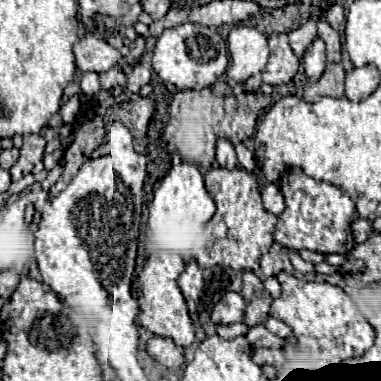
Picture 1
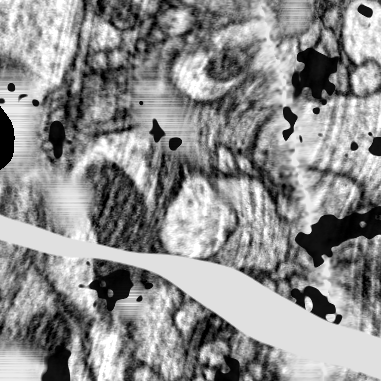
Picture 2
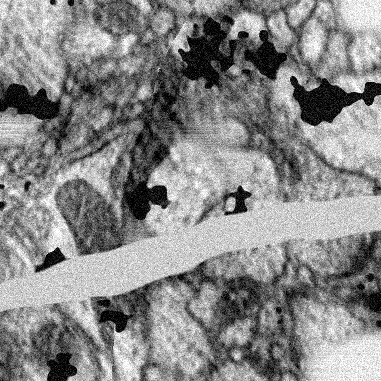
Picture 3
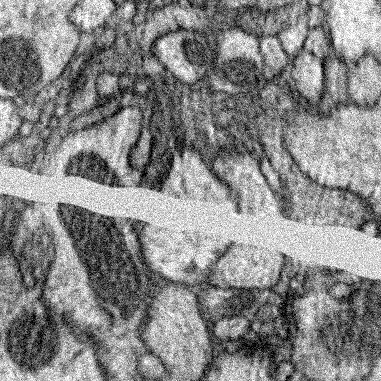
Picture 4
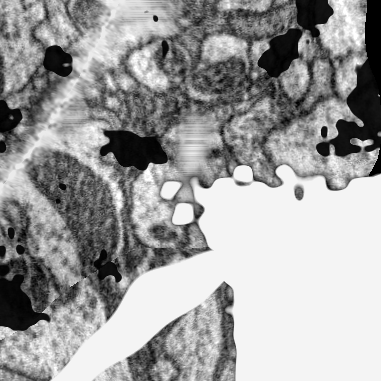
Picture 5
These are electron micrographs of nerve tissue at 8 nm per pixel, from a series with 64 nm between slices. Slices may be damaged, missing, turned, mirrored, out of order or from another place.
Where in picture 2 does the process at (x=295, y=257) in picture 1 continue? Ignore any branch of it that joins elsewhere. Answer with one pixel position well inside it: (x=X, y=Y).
(x=304, y=259)

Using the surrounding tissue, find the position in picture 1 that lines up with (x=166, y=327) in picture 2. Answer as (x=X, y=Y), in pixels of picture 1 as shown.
(x=175, y=297)

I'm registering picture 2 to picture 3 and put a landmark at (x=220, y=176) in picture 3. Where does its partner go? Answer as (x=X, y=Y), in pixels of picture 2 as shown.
(x=227, y=205)

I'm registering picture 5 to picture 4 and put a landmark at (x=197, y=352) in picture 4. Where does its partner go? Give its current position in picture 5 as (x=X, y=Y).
(x=210, y=347)

